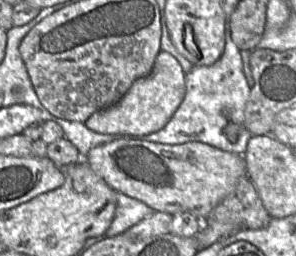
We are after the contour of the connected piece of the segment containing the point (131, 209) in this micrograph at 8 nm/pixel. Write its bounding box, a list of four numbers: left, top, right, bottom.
[103,193,154,238]

